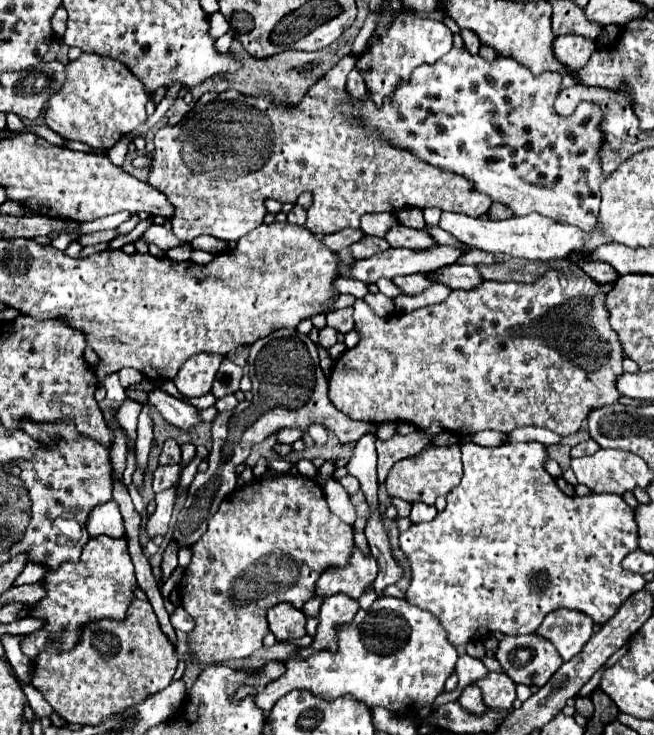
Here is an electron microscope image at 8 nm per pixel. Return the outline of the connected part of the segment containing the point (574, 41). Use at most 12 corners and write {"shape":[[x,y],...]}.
{"shape":[[580,35],[554,41],[560,63],[580,69],[594,53],[594,41]]}

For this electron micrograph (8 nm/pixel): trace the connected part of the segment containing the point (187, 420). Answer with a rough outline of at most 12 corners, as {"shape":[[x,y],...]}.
{"shape":[[162,389],[148,403],[184,431],[198,425],[198,409]]}

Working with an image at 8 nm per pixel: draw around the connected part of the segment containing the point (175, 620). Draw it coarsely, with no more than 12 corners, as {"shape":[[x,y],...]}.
{"shape":[[176,607],[170,617],[172,627],[190,633],[194,629],[192,617],[184,607]]}

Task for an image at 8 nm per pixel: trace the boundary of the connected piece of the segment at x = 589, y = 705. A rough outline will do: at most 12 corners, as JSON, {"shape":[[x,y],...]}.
{"shape":[[589,697],[575,700],[576,712],[589,718],[594,705]]}

